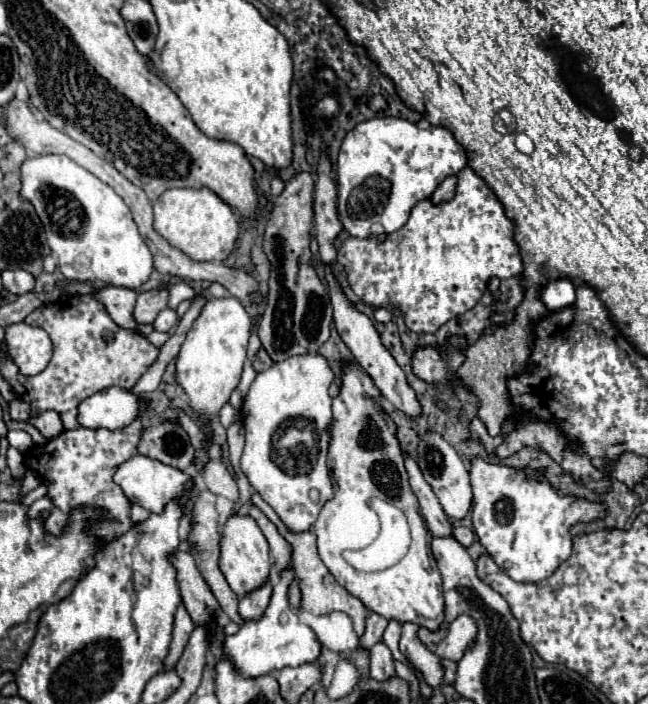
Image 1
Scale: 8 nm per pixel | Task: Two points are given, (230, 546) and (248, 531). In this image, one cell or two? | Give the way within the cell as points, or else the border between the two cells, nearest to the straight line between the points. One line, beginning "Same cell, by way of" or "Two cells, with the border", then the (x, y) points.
Same cell, by way of (238, 535)

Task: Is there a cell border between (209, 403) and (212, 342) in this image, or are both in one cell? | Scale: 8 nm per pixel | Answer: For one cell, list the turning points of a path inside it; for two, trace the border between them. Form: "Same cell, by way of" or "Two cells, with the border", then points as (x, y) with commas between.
Same cell, by way of (209, 373)

